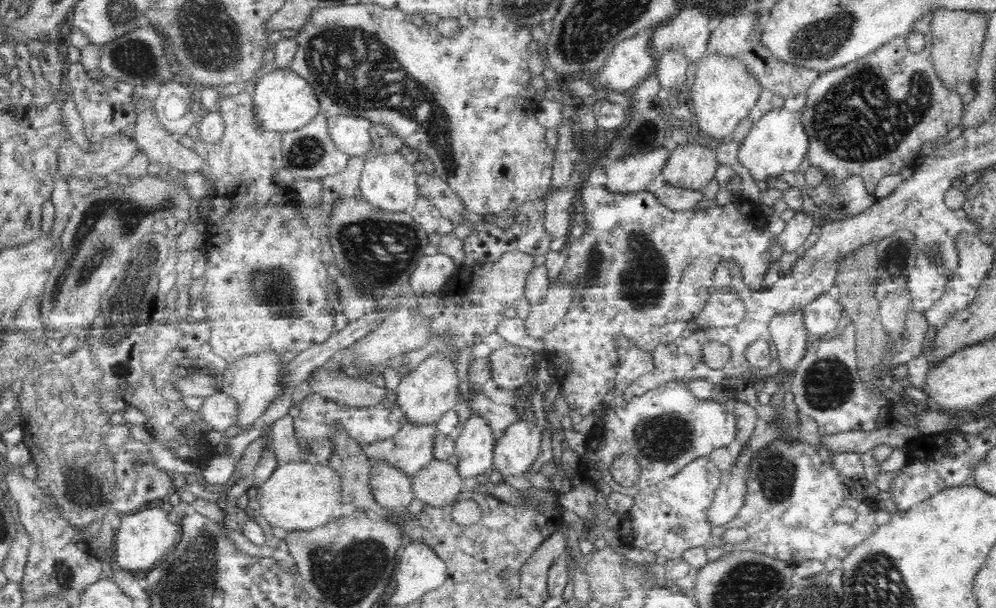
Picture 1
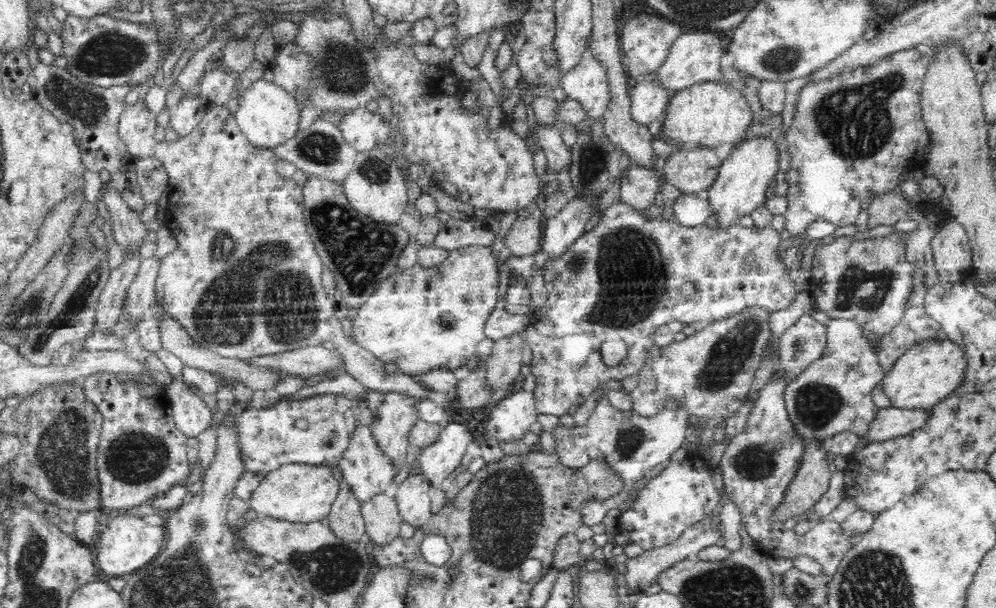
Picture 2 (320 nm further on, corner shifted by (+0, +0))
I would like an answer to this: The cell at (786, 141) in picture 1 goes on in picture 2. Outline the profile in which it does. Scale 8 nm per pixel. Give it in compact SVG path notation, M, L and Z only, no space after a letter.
M764 136L742 140L720 166L716 181L706 192L719 227L737 223L738 219L766 203L766 190L780 168L780 145L776 141Z

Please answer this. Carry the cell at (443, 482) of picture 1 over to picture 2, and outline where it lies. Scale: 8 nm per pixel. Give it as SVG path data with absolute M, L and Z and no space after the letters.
M422 475L406 477L395 494L403 521L417 528L430 520L432 512L432 481Z

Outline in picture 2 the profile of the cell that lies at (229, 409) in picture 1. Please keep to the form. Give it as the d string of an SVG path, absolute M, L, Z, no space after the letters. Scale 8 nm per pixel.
M182 375L165 388L166 397L173 407L176 425L189 437L198 437L212 424L212 410L201 396L189 391Z

